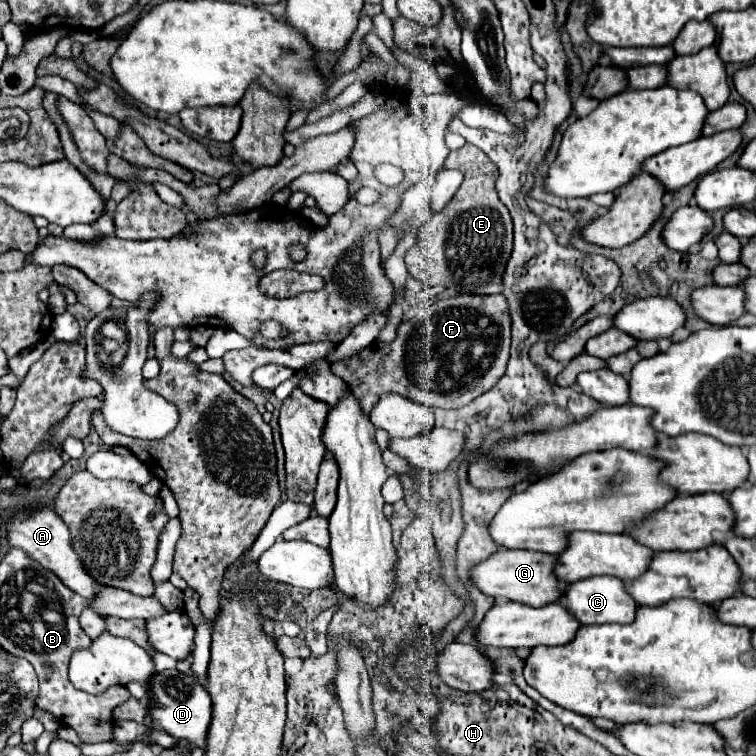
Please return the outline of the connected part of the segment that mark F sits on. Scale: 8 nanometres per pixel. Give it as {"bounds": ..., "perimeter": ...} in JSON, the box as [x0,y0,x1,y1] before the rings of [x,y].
{"bounds":[332,294,512,416],"perimeter":[[[460,294],[448,300],[438,300],[432,306],[432,318],[428,318],[426,322],[412,320],[412,324],[400,324],[396,340],[392,344],[370,344],[366,350],[362,350],[348,362],[334,364],[332,372],[340,376],[352,388],[352,392],[356,392],[356,400],[360,400],[360,408],[364,408],[366,416],[376,406],[376,400],[380,400],[380,396],[388,392],[396,392],[432,410],[462,408],[480,394],[488,392],[502,378],[510,356],[510,328],[512,318],[508,312],[508,300],[502,294]]]}

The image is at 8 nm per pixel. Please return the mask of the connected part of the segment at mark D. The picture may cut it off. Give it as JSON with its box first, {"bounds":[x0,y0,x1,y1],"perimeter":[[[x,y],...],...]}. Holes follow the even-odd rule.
{"bounds":[150,670,212,748],"perimeter":[[[164,670],[160,674],[156,674],[150,682],[150,692],[156,698],[154,700],[154,708],[152,708],[152,718],[156,720],[156,724],[176,736],[182,738],[186,742],[190,742],[192,746],[198,748],[206,748],[206,734],[208,734],[208,726],[212,720],[212,698],[210,694],[194,680],[194,676],[184,676],[178,670]],[[168,680],[170,680],[170,690],[168,690]]]}

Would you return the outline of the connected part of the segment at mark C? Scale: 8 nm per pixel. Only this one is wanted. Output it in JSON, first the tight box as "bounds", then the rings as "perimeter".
{"bounds":[564,576,636,624],"perimeter":[[[592,576],[588,580],[580,580],[576,584],[566,586],[564,606],[582,622],[582,624],[630,624],[636,618],[636,600],[628,596],[624,582],[612,576]]]}

